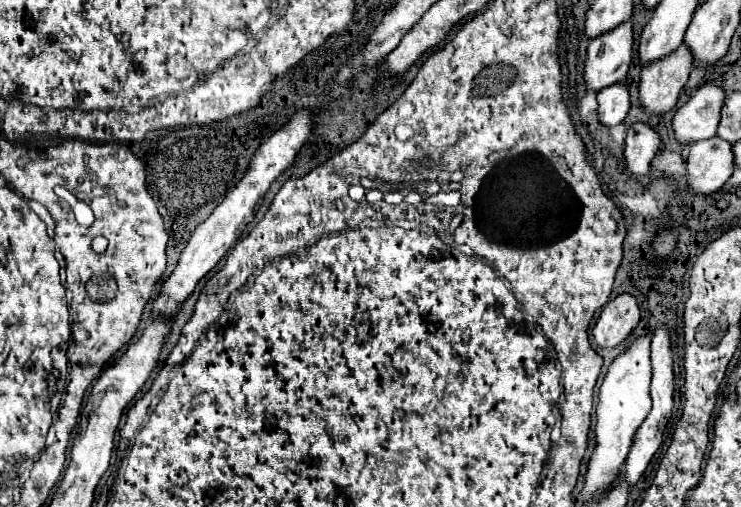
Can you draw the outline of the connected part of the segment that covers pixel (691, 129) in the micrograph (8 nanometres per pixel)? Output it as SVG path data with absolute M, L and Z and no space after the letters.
M715 84L701 86L691 100L681 106L673 116L673 132L677 142L691 144L713 138L721 118L721 102L725 92Z

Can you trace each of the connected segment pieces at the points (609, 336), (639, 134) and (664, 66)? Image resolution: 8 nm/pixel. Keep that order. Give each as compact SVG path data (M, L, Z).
M619 294L611 300L593 328L593 338L599 348L615 348L631 336L641 320L637 300L631 294Z
M633 124L625 138L625 166L633 176L649 174L651 160L655 158L659 148L659 134L651 130L647 124Z
M679 46L673 54L669 54L669 58L643 68L639 82L639 102L643 112L649 116L665 116L671 108L675 108L691 68L693 56L685 50L685 46Z

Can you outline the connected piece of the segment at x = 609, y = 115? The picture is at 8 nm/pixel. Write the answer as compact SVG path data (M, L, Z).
M613 84L597 92L597 116L603 126L617 126L629 112L629 92L625 84Z

